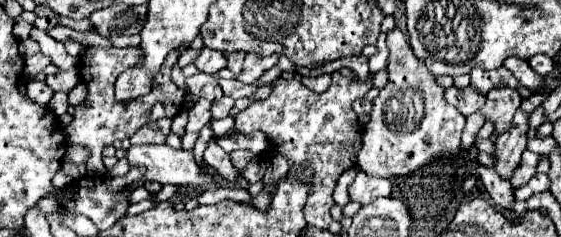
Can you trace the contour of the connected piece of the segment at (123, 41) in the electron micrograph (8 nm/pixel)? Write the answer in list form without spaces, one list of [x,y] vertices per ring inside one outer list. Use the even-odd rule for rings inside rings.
[[[139,34],[131,36],[107,35],[107,39],[111,41],[111,45],[113,45],[113,47],[137,47],[141,42]]]

